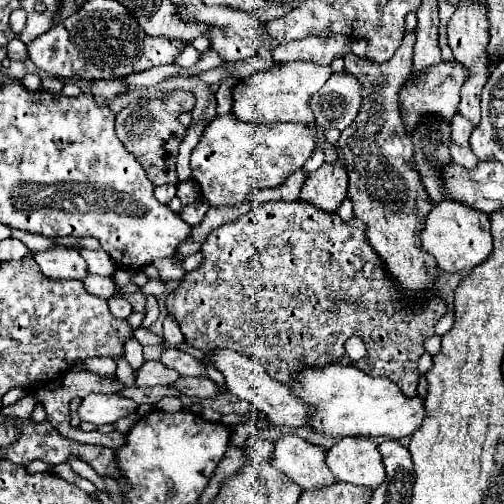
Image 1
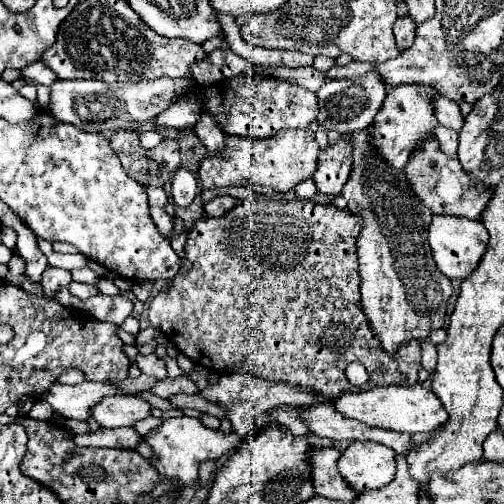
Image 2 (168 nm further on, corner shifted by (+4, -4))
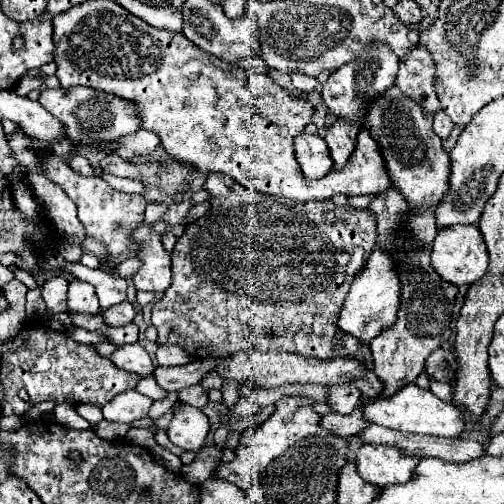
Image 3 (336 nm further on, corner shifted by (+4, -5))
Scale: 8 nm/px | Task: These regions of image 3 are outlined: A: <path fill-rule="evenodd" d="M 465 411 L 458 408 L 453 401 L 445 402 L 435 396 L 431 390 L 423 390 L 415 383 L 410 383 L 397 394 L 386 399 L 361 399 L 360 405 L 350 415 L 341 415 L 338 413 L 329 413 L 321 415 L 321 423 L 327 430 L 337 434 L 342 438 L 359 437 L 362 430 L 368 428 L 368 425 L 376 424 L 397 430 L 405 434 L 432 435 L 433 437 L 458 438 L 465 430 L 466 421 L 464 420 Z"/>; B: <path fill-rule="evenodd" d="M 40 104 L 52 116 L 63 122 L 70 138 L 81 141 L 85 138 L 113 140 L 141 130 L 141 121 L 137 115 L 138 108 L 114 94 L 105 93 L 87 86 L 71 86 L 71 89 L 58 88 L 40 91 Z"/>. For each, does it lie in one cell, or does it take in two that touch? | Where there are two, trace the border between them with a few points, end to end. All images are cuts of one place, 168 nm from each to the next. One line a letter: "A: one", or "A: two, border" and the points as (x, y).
A: two, border (374, 398), (363, 408), (363, 415), (371, 423)
B: one

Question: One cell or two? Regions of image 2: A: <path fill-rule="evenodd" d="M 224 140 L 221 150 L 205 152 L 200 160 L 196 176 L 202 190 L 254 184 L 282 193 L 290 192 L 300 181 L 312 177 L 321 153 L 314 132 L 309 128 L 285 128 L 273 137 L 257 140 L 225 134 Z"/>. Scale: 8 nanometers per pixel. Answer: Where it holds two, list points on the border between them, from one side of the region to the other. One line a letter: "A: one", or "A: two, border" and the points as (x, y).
A: one

